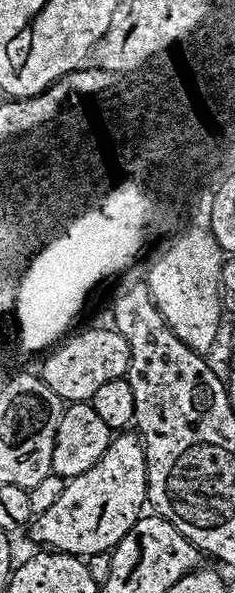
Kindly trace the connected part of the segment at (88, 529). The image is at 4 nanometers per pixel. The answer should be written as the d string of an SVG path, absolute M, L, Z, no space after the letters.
M119 433L111 440L107 452L85 473L68 479L63 484L61 497L53 501L53 505L42 508L34 516L29 532L37 542L43 543L44 548L62 551L64 555L99 555L114 549L122 538L129 533L131 527L137 522L144 510L147 498L147 452L143 449L142 438L138 434Z

